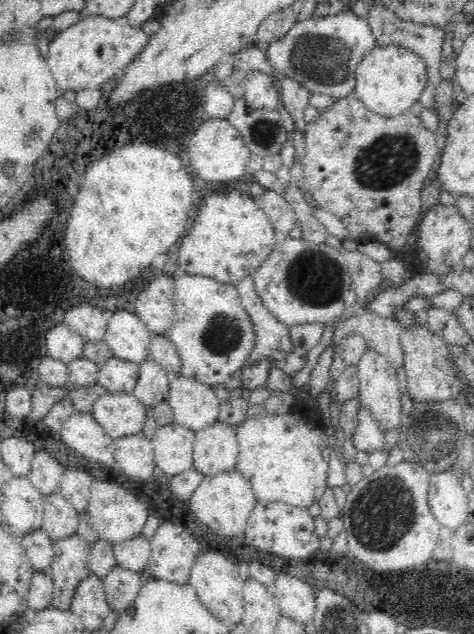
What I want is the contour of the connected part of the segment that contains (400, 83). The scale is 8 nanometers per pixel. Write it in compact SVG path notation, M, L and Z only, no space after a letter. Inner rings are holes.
M407 45L376 46L356 67L353 95L383 117L395 118L409 112L411 106L419 101L427 82L425 60Z

